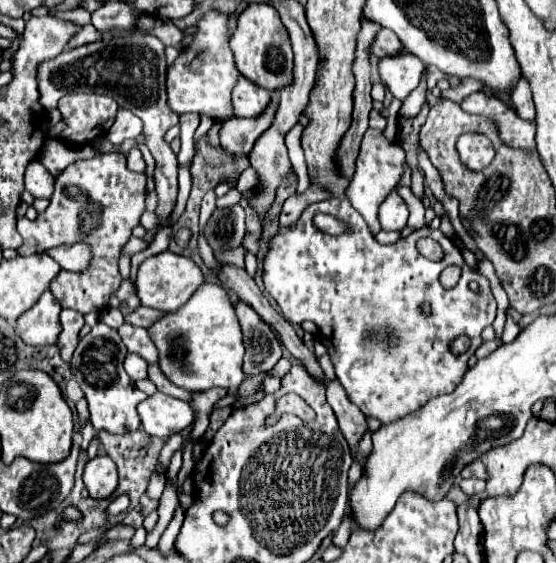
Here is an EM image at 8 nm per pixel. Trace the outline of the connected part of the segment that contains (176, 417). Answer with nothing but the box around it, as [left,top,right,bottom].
[138,391,194,439]

